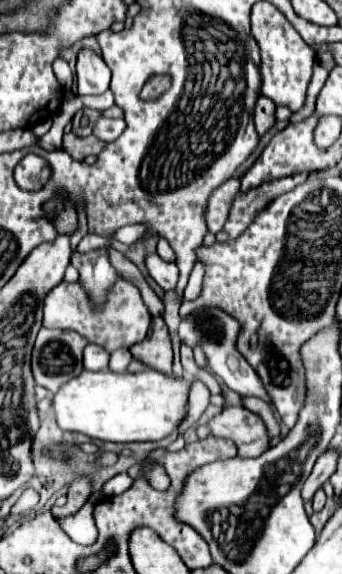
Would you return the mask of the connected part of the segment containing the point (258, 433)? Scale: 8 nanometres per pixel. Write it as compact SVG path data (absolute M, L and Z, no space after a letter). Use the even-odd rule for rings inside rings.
M226 407L210 419L214 437L232 439L238 447L238 457L260 457L268 449L268 433L262 419L244 407Z

